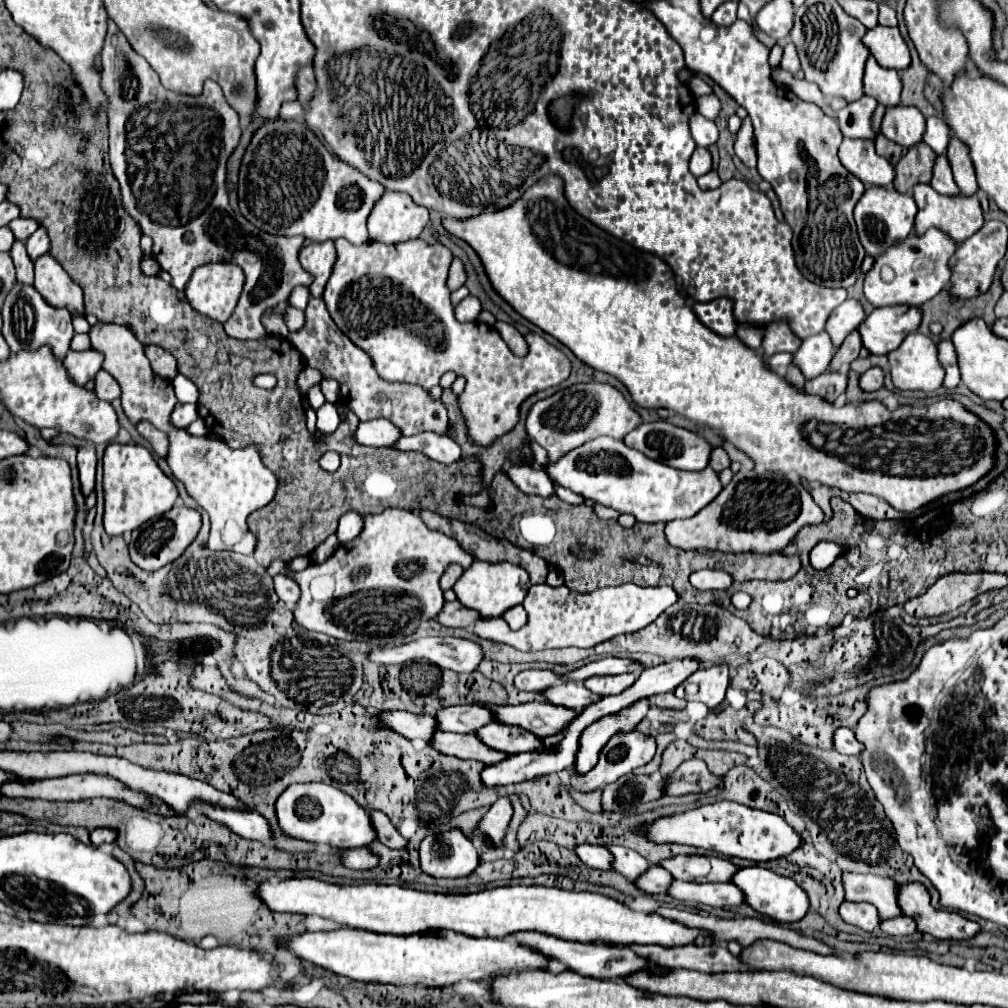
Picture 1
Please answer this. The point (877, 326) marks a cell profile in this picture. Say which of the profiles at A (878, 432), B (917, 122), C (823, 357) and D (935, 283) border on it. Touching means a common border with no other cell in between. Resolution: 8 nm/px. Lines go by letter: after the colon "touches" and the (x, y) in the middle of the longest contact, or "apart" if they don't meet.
A: apart
B: apart
C: apart
D: touches (898, 306)

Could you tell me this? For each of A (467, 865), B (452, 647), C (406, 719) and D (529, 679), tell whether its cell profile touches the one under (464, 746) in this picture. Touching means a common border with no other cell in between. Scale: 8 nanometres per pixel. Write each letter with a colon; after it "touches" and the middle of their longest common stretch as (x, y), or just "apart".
A: apart
B: apart
C: touches (431, 737)
D: apart

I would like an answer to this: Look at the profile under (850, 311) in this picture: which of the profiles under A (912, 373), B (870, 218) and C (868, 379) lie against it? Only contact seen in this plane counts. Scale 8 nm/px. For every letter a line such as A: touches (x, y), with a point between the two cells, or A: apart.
A: apart
B: apart
C: apart

